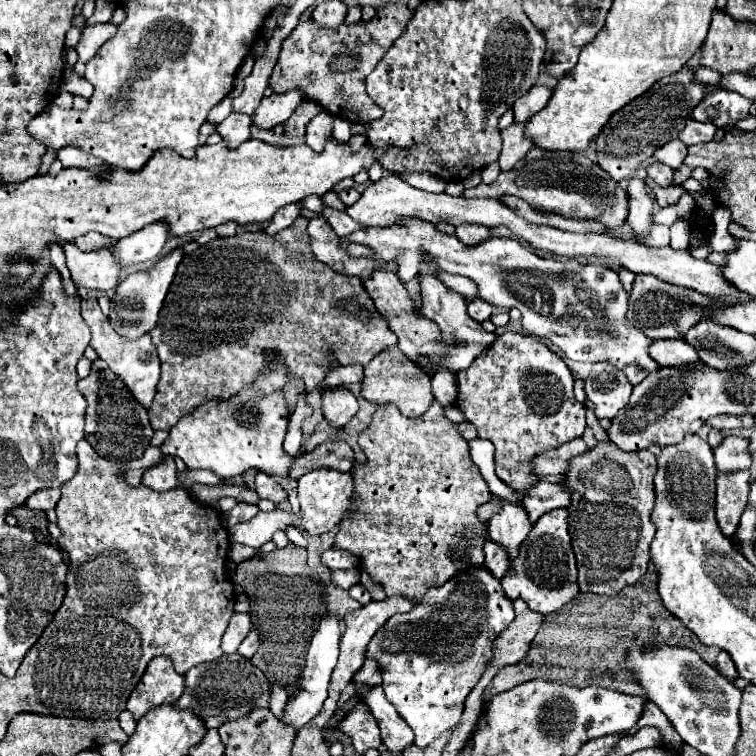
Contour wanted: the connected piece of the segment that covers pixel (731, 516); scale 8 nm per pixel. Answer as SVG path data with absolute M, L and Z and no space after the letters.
M732 471L718 473L716 477L716 521L720 531L726 537L732 537L742 511L746 509L748 489L750 489L750 471Z

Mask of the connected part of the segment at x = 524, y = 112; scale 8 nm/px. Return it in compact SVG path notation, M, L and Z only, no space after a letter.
M534 85L526 95L522 95L516 103L514 103L514 121L516 123L526 123L534 113L538 113L540 109L546 107L548 99L552 95L550 87L544 85Z

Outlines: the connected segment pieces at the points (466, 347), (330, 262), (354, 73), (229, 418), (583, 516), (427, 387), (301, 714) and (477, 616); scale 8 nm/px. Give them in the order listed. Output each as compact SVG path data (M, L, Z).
M432 263L420 265L420 285L422 285L422 305L416 309L418 315L428 317L430 321L434 321L440 327L442 333L442 341L440 341L440 355L430 355L428 357L428 367L422 367L428 375L434 375L440 369L448 369L452 373L460 373L462 369L468 369L472 365L472 361L482 355L486 351L486 347L498 337L496 333L488 333L482 329L480 323L476 323L474 319L468 317L466 313L466 301L460 293L454 293L452 289L448 289L442 281L438 281L432 271L436 271L438 267Z
M322 217L310 219L308 237L310 237L310 247L312 247L314 257L342 275L366 277L376 267L374 261L352 259L344 249L340 249L338 235L332 231L332 227Z
M404 3L386 5L376 11L370 23L346 25L336 31L320 27L316 21L300 21L292 35L282 43L278 63L268 81L272 93L284 93L298 89L306 99L320 103L334 117L350 123L370 123L382 117L384 109L376 105L364 91L364 77L378 65L384 53L394 45L400 33L412 19L410 9Z
M242 389L228 401L210 401L198 407L192 415L182 417L172 429L170 437L160 447L162 457L182 459L188 469L210 469L220 477L232 479L248 469L260 469L268 475L290 479L292 457L282 449L288 429L288 407L284 393L258 397L252 389Z
M610 441L598 443L596 449L590 449L588 453L570 461L570 471L564 479L564 485L572 491L568 523L578 561L578 585L582 593L616 595L626 585L634 585L646 573L650 563L650 543L654 539L654 525L650 521L650 513L654 507L654 475L656 457L650 451L644 449L626 453Z
M396 345L378 353L366 367L364 367L364 379L360 383L362 387L362 397L370 403L376 405L386 405L394 403L404 417L420 417L428 411L428 407L434 401L432 395L432 383L430 377L416 365L412 363Z
M324 617L320 621L320 627L318 627L318 633L312 637L310 641L310 647L308 647L308 655L306 655L306 667L302 671L302 677L298 681L298 691L296 695L292 695L284 707L284 715L282 715L282 723L292 727L292 729L300 729L304 727L310 719L314 719L320 709L322 709L322 703L324 699L328 697L328 683L330 683L330 675L336 667L336 659L338 659L338 643L340 643L340 629L338 629L338 621L340 617Z
M486 567L468 569L468 575L458 575L452 581L446 581L442 587L432 587L422 603L408 613L400 613L388 619L378 631L376 637L368 643L368 657L380 661L382 671L382 689L386 699L398 709L400 717L416 733L416 747L428 747L444 731L452 729L464 711L464 699L470 689L482 677L486 665L492 659L492 641L512 623L514 609L512 601L504 597L500 581L490 575Z

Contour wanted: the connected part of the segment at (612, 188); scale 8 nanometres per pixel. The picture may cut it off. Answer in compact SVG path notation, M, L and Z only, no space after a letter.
M532 147L512 171L500 173L492 185L480 183L472 189L464 189L464 197L502 199L502 195L516 195L542 215L562 215L566 219L592 217L600 219L608 227L618 227L628 217L628 195L618 187L618 183L610 181L594 161L590 161L582 153L554 153Z

